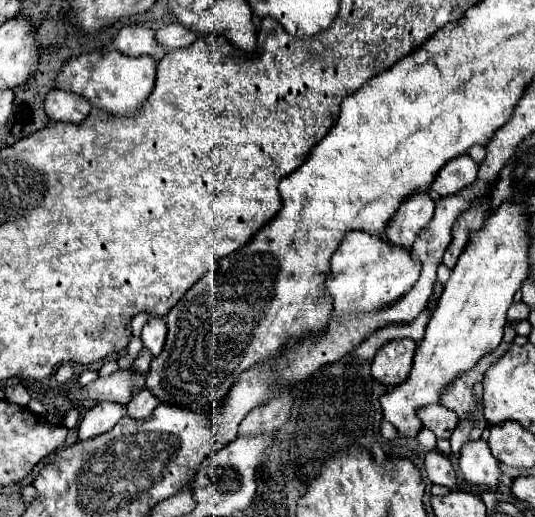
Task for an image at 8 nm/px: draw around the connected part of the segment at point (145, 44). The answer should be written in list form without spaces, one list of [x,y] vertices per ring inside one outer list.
[[[122,26],[112,40],[114,48],[126,56],[142,56],[150,54],[162,58],[166,52],[154,40],[154,32],[146,26]]]

